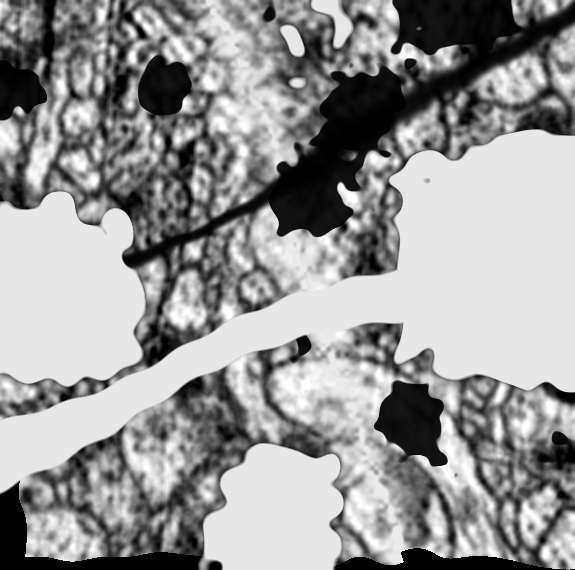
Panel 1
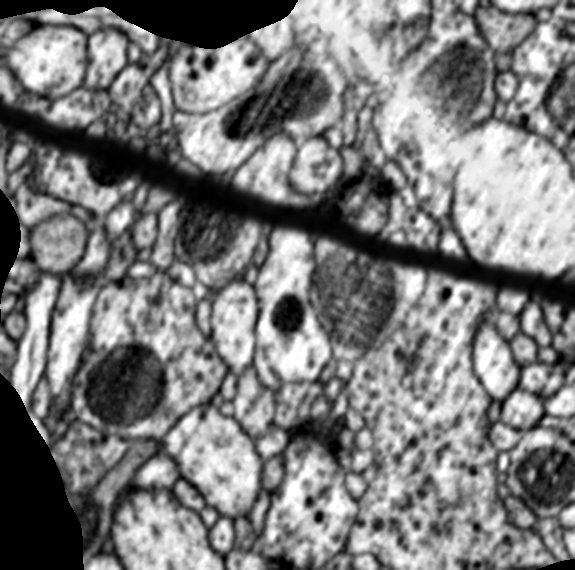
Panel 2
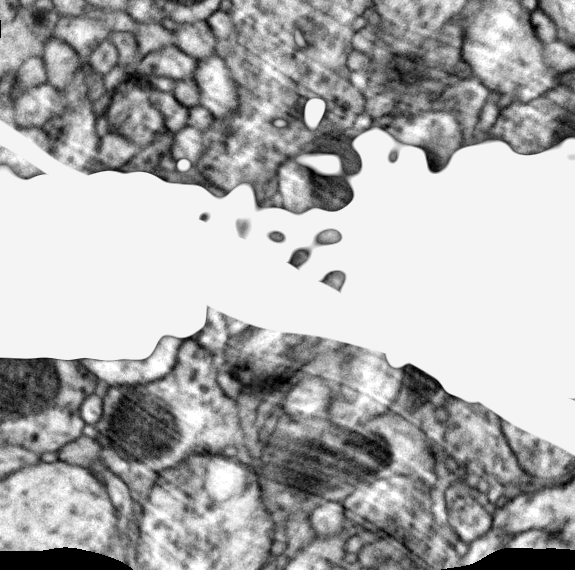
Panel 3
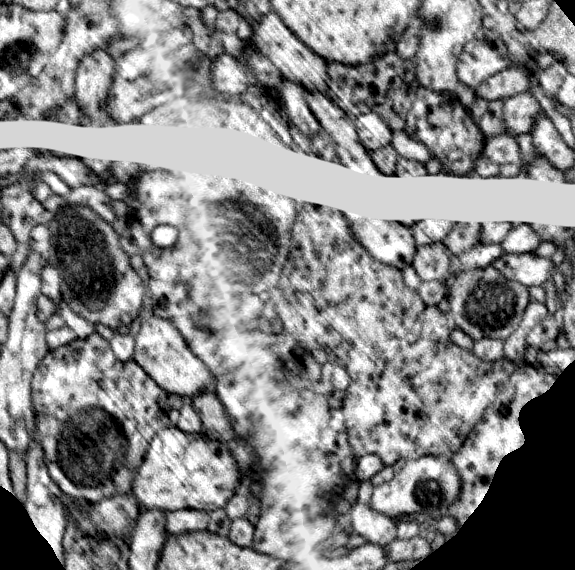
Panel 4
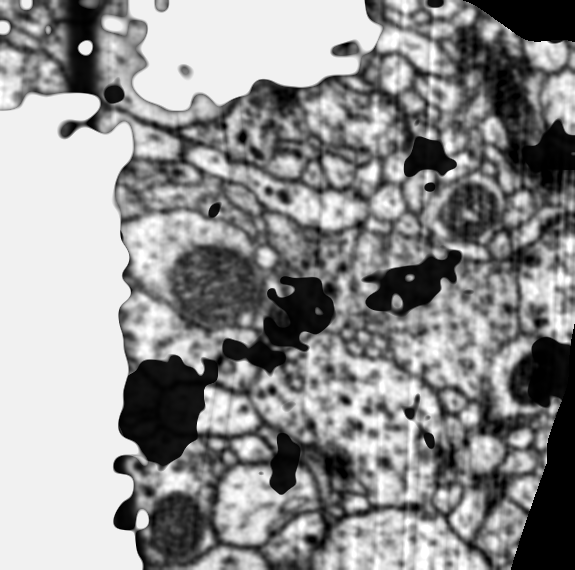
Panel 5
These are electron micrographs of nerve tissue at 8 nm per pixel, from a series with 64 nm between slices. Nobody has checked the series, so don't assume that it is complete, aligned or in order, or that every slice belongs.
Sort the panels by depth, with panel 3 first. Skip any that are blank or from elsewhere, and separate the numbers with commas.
3, 2, 4, 5, 1

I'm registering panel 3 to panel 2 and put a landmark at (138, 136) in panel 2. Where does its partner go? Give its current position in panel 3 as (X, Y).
(471, 474)

